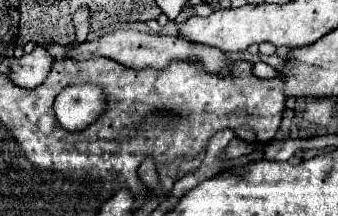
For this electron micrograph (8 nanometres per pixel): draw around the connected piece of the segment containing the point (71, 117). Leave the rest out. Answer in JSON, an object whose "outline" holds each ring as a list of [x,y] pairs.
{"outline":[[[77,84],[65,88],[55,98],[55,116],[65,130],[77,132],[87,128],[103,112],[103,92],[95,84]]]}

